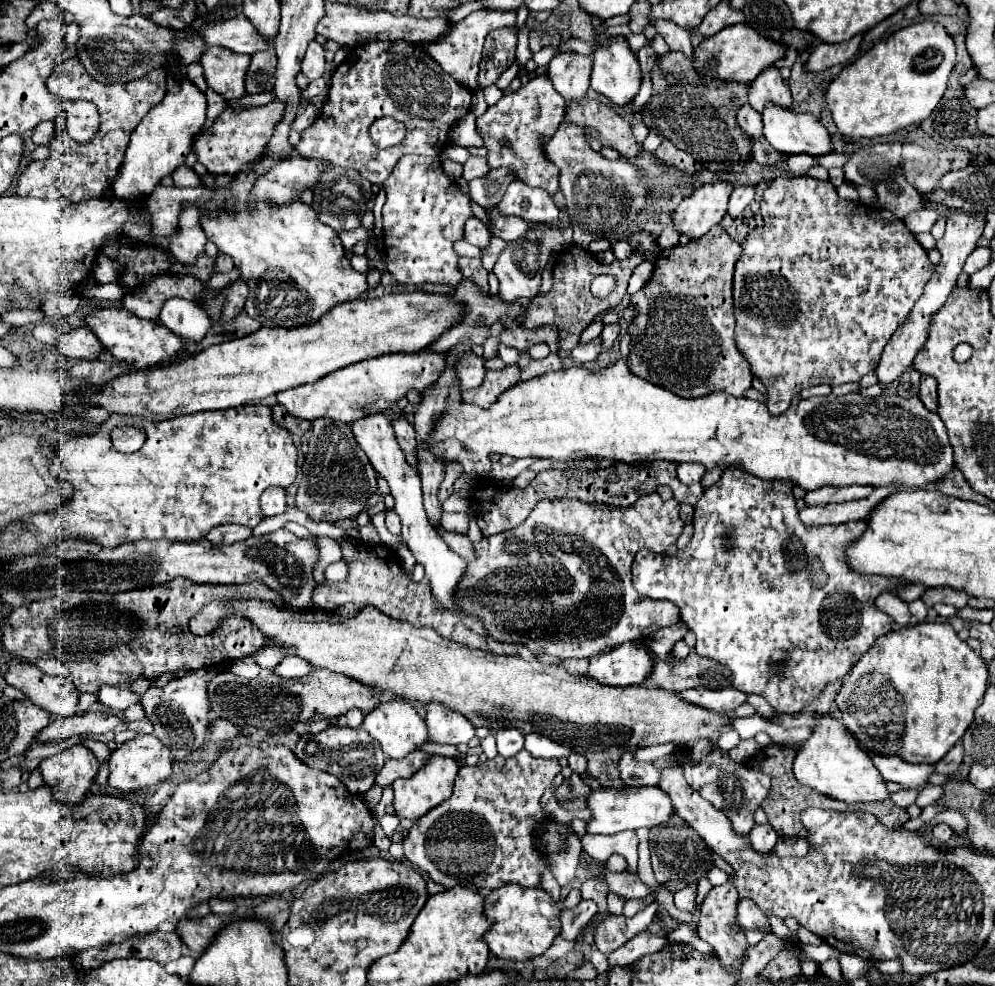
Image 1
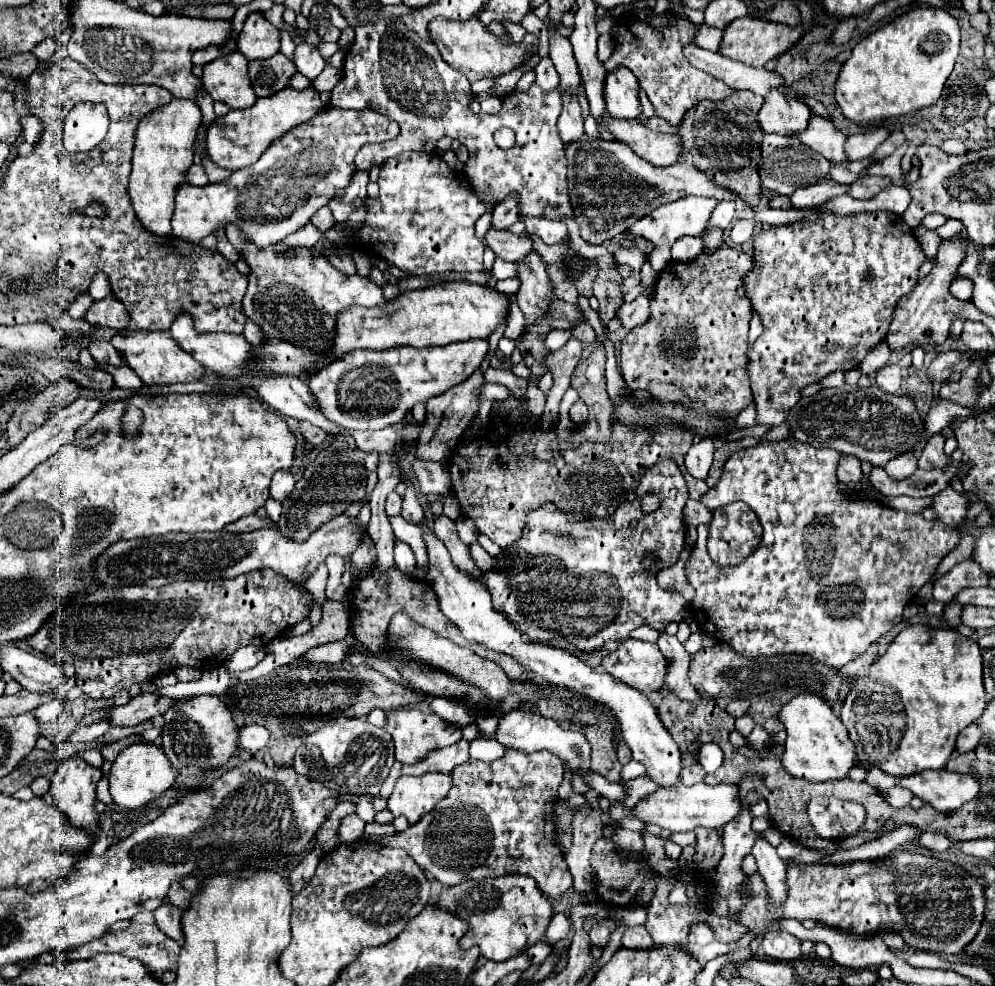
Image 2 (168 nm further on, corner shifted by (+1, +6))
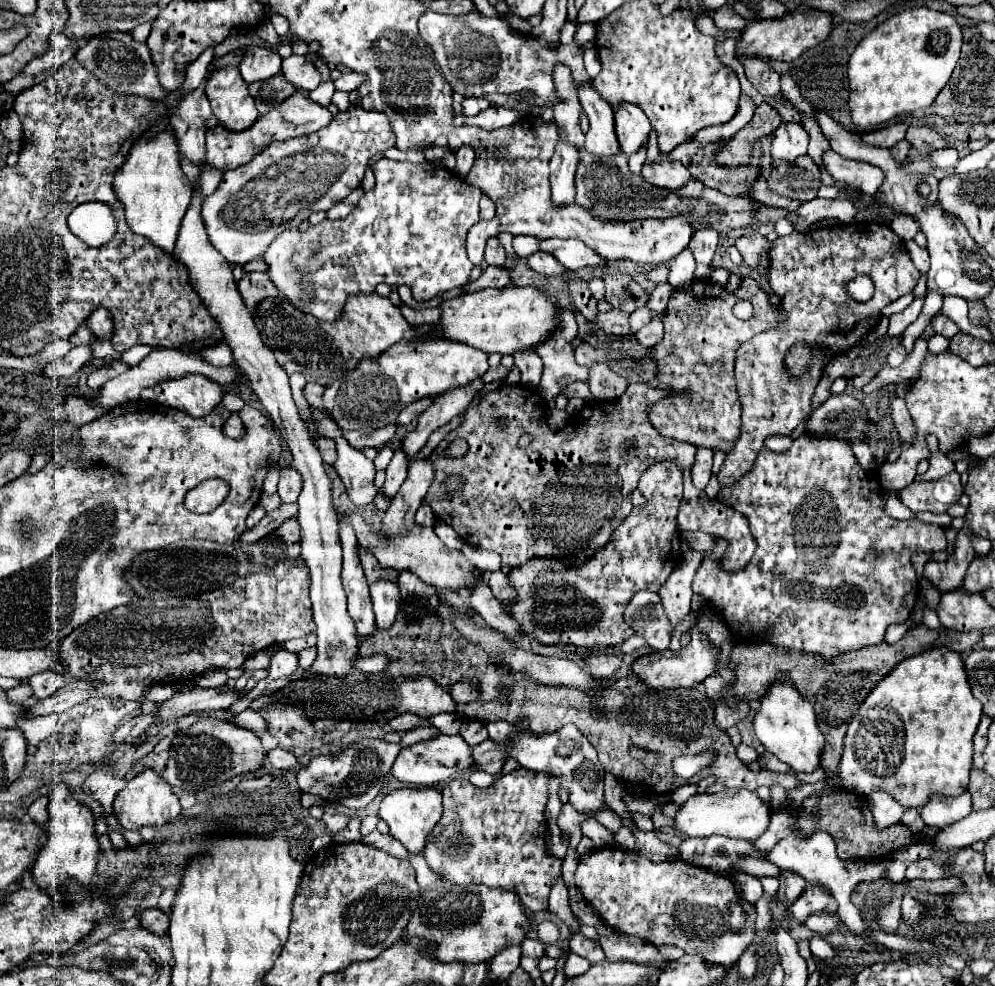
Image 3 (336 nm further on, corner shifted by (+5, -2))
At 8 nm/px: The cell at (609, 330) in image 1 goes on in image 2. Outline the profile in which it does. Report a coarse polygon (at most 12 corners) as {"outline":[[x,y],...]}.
{"outline":[[652,289],[616,311],[624,329],[644,325]]}

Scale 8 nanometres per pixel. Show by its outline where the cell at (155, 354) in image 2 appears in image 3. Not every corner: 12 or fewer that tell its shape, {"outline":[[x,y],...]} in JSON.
{"outline":[[204,375],[164,381],[142,401],[200,417],[212,413],[224,387]]}

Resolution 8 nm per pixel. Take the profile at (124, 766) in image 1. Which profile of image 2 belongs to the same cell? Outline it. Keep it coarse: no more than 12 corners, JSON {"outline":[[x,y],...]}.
{"outline":[[154,743],[126,745],[110,769],[114,803],[136,809],[176,775]]}

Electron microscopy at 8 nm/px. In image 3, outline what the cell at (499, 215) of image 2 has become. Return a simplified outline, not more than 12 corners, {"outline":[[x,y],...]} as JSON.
{"outline":[[496,237],[488,239],[484,259],[504,267],[506,251]]}

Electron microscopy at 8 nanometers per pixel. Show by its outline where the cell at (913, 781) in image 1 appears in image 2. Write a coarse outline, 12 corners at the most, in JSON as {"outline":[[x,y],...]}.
{"outline":[[946,769],[904,775],[910,789],[938,811],[978,795],[974,775]]}

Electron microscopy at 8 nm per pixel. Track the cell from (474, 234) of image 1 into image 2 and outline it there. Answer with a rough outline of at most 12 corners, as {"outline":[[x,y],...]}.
{"outline":[[488,229],[484,239],[504,261],[534,251],[528,239]]}

